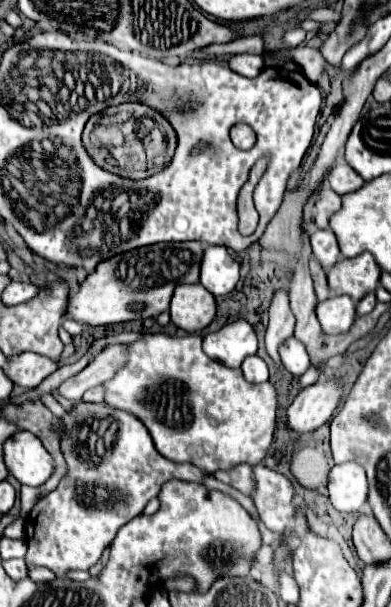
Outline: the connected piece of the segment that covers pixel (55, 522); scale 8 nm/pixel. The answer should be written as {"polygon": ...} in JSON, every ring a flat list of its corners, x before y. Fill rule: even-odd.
{"polygon":[[80,401,60,417,64,423,62,453,66,453,66,479,62,479,52,493,38,499,24,523,28,543,26,563,48,567,56,577,64,577,70,569,88,571,100,559,118,529,142,515,146,503,160,493,166,481,182,479,202,483,206,477,206,473,190,463,172,463,162,457,146,425,128,411,118,411,104,403,90,409,88,403],[110,421,116,425,116,433,112,445,106,445,104,433,110,429],[90,433,96,433,94,441]]}

